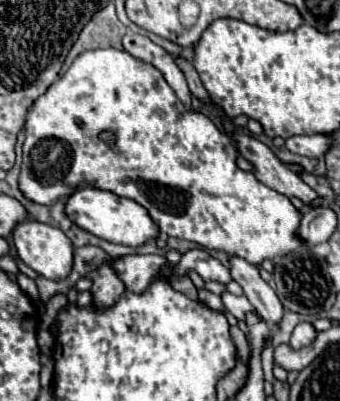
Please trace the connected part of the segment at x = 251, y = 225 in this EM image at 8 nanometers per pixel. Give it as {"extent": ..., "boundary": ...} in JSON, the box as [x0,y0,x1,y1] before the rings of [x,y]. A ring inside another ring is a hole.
{"extent":[18,48,302,264],"boundary":[[[96,48],[80,54],[66,74],[32,102],[24,134],[26,146],[18,182],[24,196],[38,204],[54,204],[72,194],[74,188],[88,184],[144,206],[166,236],[190,240],[208,250],[232,250],[232,254],[250,264],[262,264],[266,258],[302,246],[294,234],[302,216],[292,202],[264,186],[252,172],[240,170],[236,166],[240,154],[236,154],[228,132],[220,130],[206,114],[188,110],[176,98],[176,92],[168,86],[160,70],[126,50]],[[102,132],[112,132],[116,136],[114,144],[104,142],[100,138]]]}

